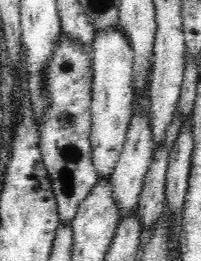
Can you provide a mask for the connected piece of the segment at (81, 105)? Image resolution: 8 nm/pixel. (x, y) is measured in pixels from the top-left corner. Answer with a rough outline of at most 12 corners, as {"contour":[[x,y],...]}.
{"contour":[[60,31],[39,147],[69,229],[97,182],[90,49]]}

